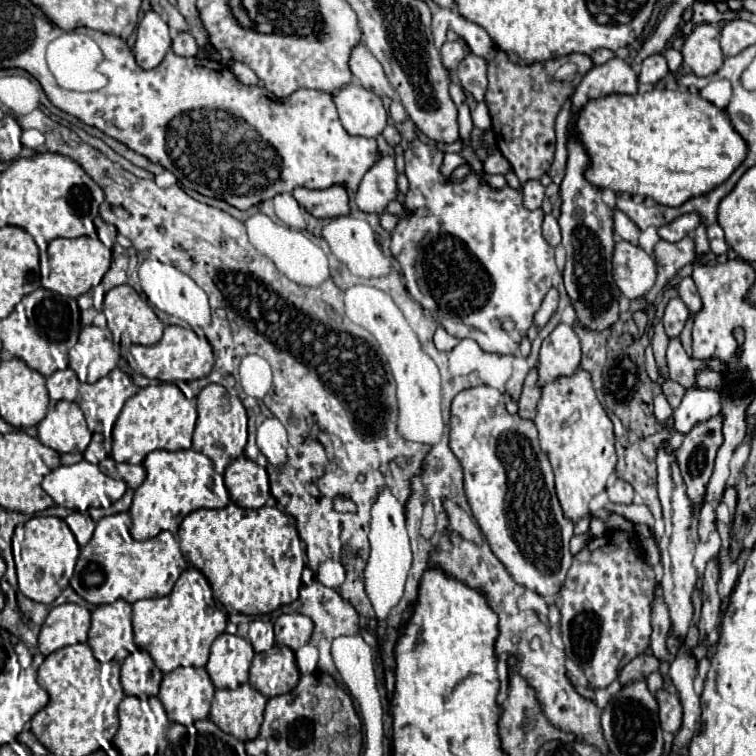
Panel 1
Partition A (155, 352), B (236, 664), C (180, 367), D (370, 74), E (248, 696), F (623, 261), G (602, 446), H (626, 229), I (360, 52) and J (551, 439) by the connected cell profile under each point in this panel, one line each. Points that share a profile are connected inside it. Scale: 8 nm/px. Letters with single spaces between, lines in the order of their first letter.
A C
B
D I
E
F
G J
H

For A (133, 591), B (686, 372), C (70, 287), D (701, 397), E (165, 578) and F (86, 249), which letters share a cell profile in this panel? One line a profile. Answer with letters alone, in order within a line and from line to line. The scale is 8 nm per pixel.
A E
B
C F
D

